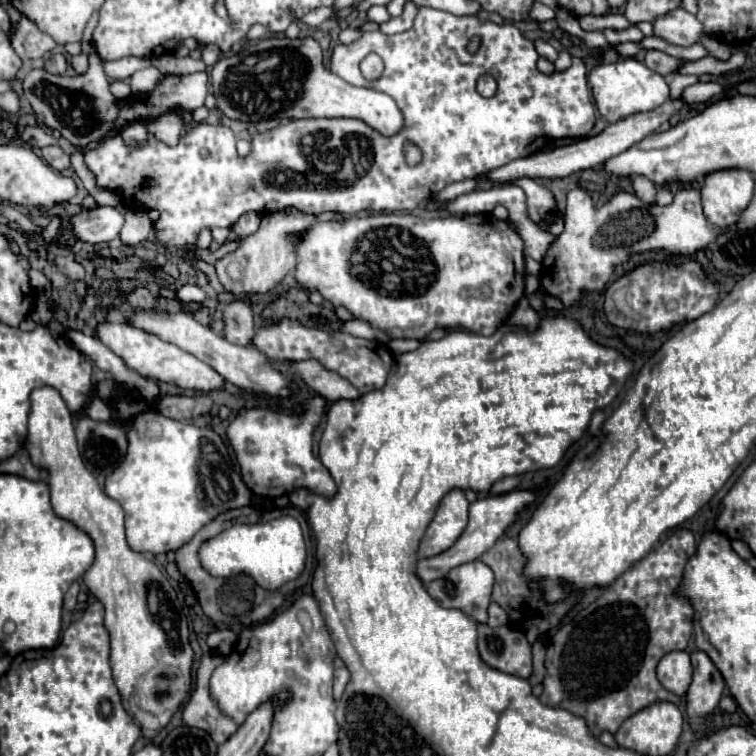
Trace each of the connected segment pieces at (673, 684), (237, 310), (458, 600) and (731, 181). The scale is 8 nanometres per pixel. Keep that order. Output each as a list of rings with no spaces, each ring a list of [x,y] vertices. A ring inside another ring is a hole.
[[[671,651],[657,665],[659,683],[667,691],[671,691],[679,697],[687,693],[691,675],[693,675],[693,667],[691,667],[691,657],[687,651]]]
[[[233,301],[223,309],[223,333],[227,341],[251,347],[251,339],[255,335],[255,317],[249,301]]]
[[[483,561],[455,567],[443,579],[427,585],[429,595],[439,599],[443,607],[461,609],[477,623],[487,623],[487,607],[491,603],[493,571]]]
[[[721,169],[703,177],[701,203],[705,217],[719,227],[735,223],[751,201],[753,173],[745,169]]]

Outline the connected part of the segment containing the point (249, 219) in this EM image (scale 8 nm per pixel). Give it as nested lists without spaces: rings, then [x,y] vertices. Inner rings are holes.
[[[245,213],[245,215],[231,227],[231,231],[233,231],[239,239],[245,239],[245,237],[253,235],[253,233],[259,229],[259,223],[261,223],[261,215],[259,215],[259,213]]]

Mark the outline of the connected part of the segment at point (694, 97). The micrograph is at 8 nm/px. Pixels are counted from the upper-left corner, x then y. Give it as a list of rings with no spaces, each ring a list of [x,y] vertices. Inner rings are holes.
[[[695,83],[691,87],[685,87],[681,93],[683,103],[707,103],[713,97],[721,97],[723,87],[717,83]]]

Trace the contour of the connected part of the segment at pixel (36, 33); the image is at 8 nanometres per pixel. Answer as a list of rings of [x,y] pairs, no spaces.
[[[21,17],[13,31],[13,49],[21,59],[37,59],[57,49],[57,43],[47,33],[41,33],[33,21]]]

